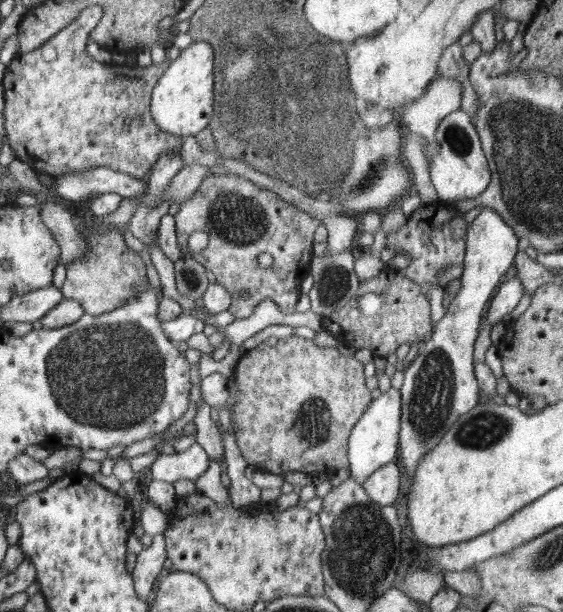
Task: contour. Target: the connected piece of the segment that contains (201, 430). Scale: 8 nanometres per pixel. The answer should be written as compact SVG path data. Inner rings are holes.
M201 377L199 382L193 387L192 400L197 403L197 413L193 421L197 426L196 429L196 442L204 447L207 455L215 461L219 461L221 465L223 461L224 450L221 444L221 434L215 422L211 420L211 407L207 405L200 395Z

